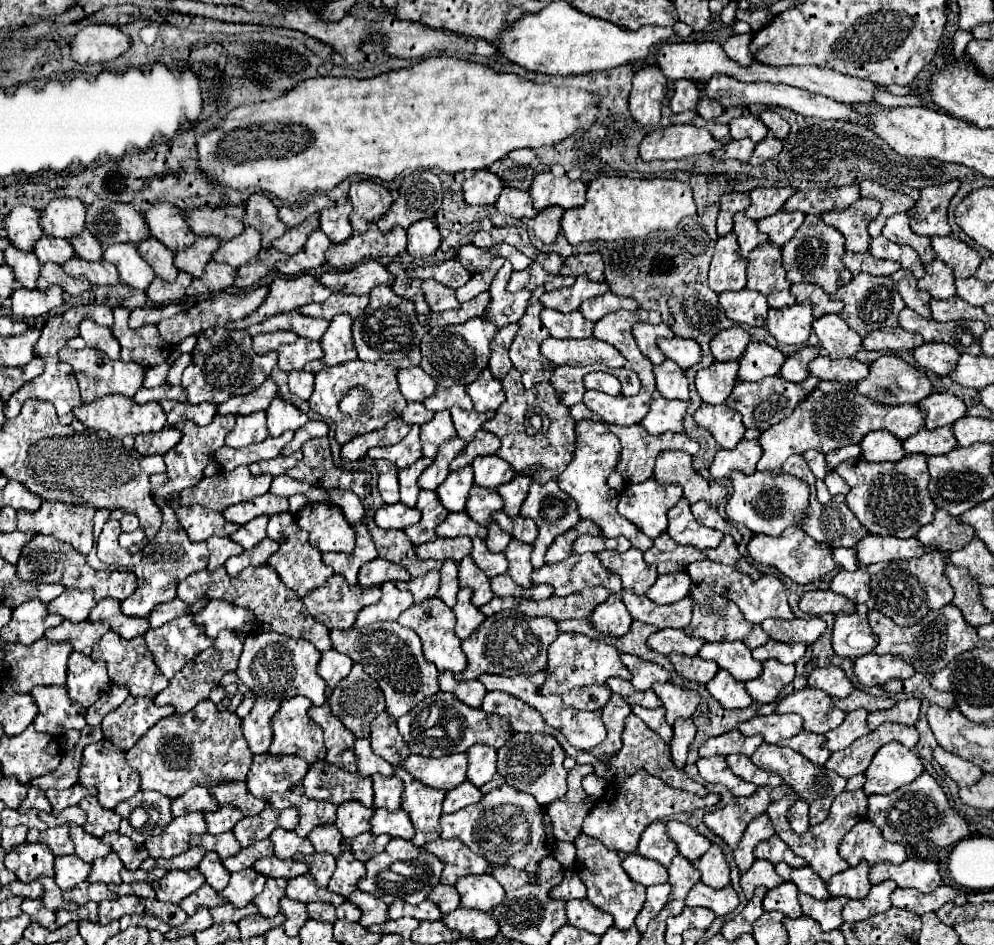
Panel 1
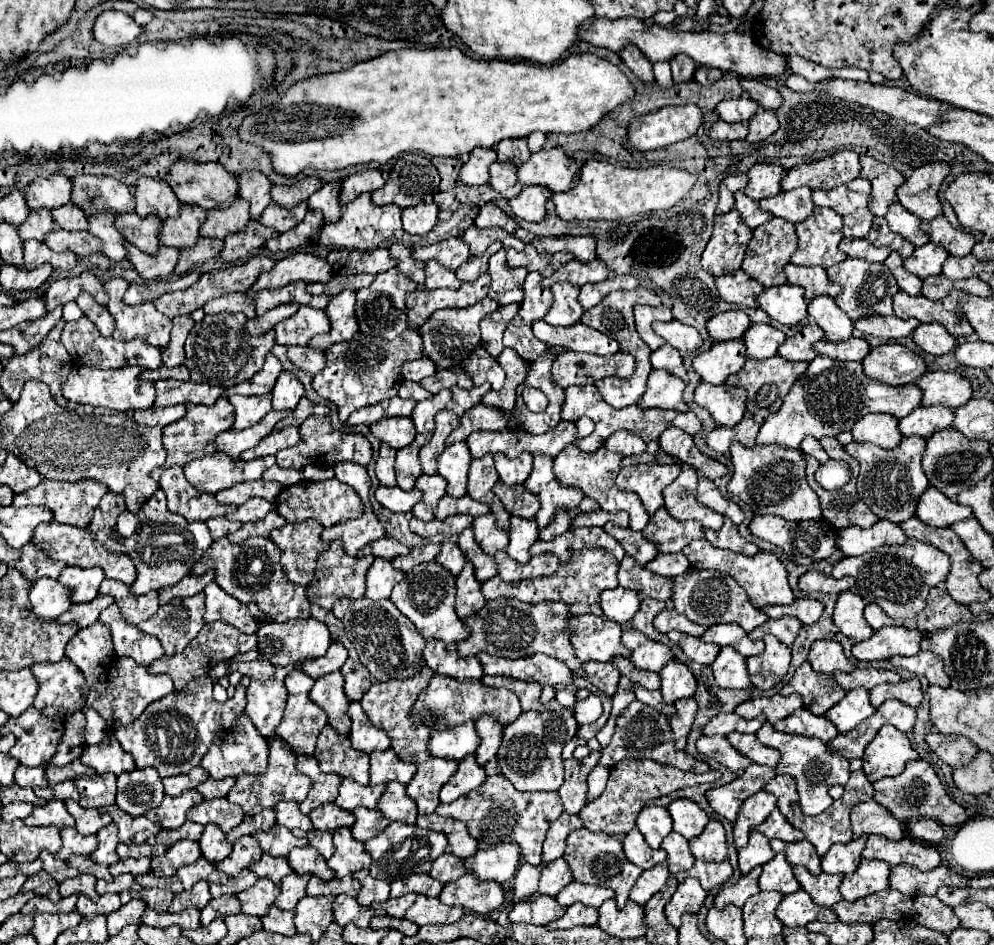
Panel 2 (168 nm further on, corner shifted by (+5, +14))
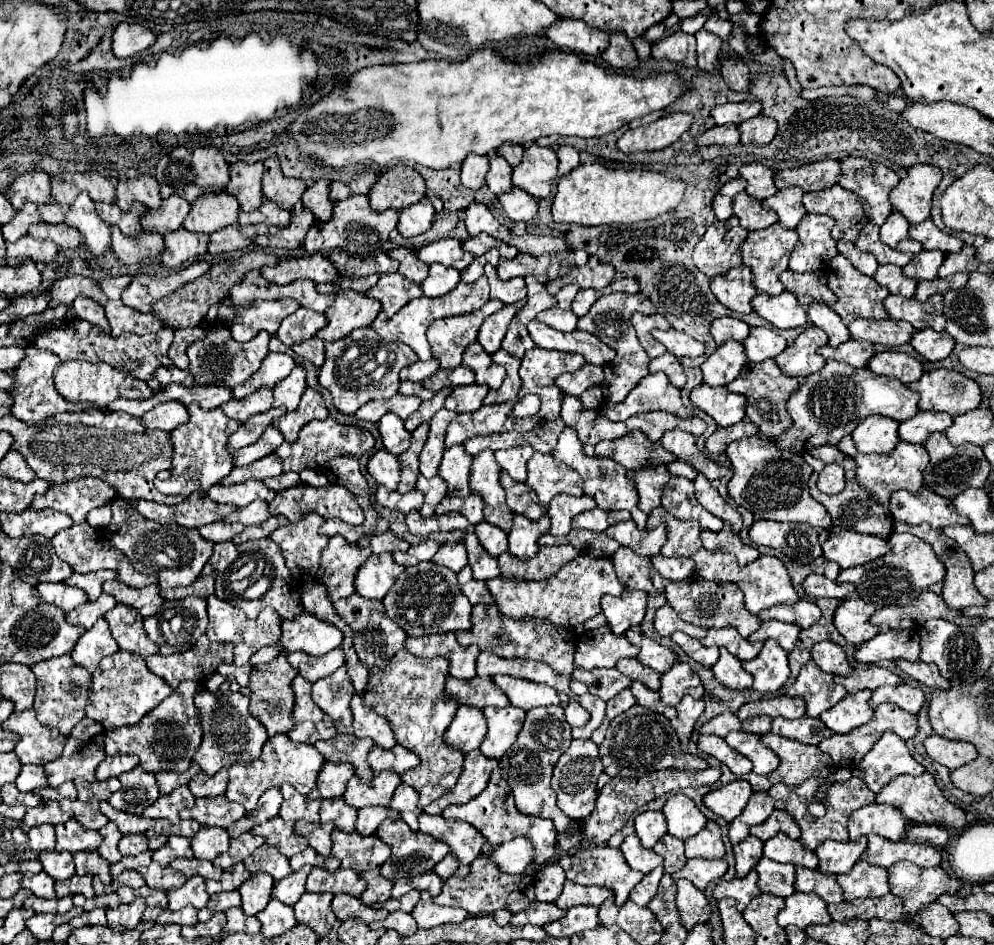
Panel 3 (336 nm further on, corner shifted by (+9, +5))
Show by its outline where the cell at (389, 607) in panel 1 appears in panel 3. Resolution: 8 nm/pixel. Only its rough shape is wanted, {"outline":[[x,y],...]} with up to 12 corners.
{"outline":[[391,553],[371,555],[355,577],[361,597],[381,601],[403,571]]}

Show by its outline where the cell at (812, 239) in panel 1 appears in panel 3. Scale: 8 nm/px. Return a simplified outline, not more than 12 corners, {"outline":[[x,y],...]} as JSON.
{"outline":[[807,213],[789,269],[823,271],[837,255],[829,215]]}

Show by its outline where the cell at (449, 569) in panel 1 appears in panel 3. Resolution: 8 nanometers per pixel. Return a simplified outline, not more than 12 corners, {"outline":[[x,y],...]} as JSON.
{"outline":[[443,543],[435,557],[455,573],[467,565],[463,543]]}

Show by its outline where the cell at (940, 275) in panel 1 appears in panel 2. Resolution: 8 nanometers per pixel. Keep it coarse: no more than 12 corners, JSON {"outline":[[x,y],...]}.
{"outline":[[937,244],[915,248],[905,260],[911,274],[925,280],[941,274],[947,254]]}

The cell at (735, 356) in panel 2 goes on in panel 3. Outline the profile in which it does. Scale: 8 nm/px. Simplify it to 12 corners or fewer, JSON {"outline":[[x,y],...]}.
{"outline":[[727,341],[701,365],[709,387],[723,387],[745,367],[739,341]]}

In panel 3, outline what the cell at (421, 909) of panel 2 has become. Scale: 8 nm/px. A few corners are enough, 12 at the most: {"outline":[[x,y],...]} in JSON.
{"outline":[[427,891],[411,915],[423,929],[461,923],[465,909],[435,905]]}

